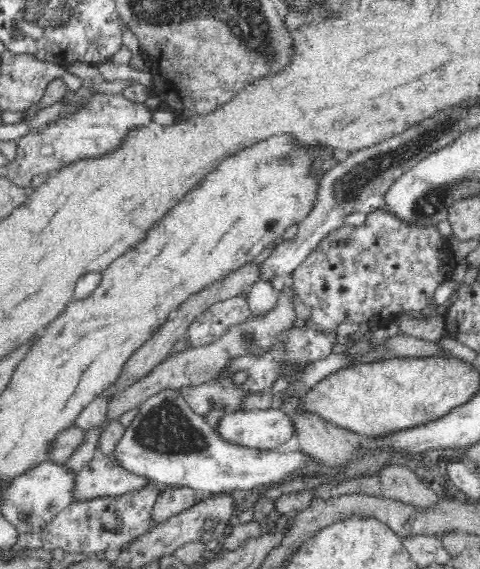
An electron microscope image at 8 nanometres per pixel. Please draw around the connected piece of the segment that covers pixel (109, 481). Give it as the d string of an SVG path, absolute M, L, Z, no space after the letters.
M101 455L74 475L71 482L71 502L88 502L102 497L119 497L137 492L146 485L144 479L117 468L109 455Z

